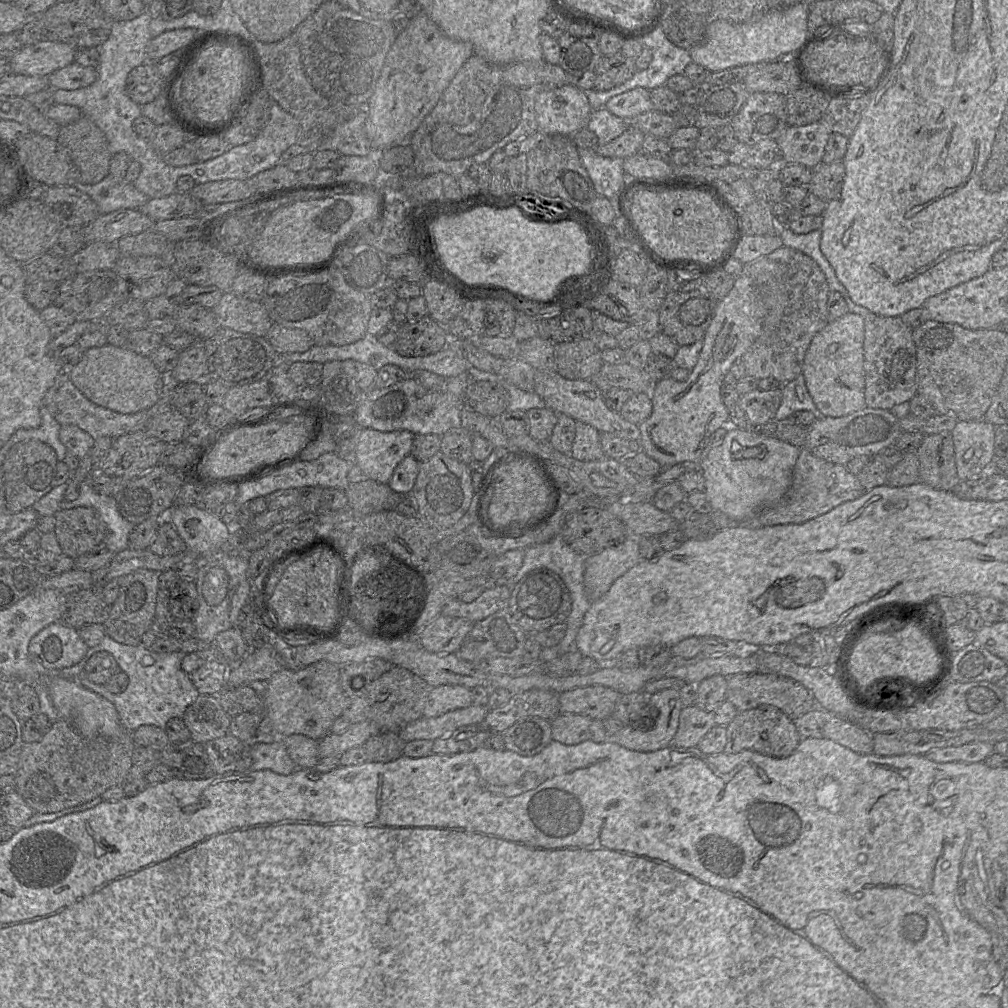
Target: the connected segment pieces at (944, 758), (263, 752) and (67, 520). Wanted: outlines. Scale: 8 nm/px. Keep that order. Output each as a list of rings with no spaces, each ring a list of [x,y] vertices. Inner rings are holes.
[[[971,742],[962,746],[932,749],[923,756],[937,763],[976,763],[983,762],[992,753],[994,753],[994,744],[988,742]]]
[[[282,738],[273,743],[255,744],[250,750],[253,770],[270,770],[280,775],[289,775],[297,768]]]
[[[81,506],[59,509],[53,516],[54,534],[63,555],[76,559],[104,540],[105,524],[93,508]]]

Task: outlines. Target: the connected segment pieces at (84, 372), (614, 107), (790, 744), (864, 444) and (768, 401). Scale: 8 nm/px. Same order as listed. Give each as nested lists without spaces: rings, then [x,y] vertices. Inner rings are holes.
[[[109,343],[85,350],[80,361],[74,367],[62,372],[68,372],[73,384],[90,401],[104,408],[125,414],[147,410],[154,406],[162,396],[168,376],[157,369],[150,356],[138,354],[125,346],[118,347]]]
[[[637,87],[612,97],[604,107],[623,120],[631,120],[637,115],[653,110],[653,103],[650,90]]]
[[[761,705],[739,712],[726,726],[726,729],[727,742],[724,749],[726,753],[751,750],[771,757],[786,758],[794,752],[802,740],[794,721],[777,707],[771,705]]]
[[[868,407],[841,417],[818,416],[808,426],[804,448],[826,461],[846,465],[855,457],[872,457],[881,450],[893,446],[902,432],[899,420],[889,410]]]
[[[781,387],[770,391],[762,391],[756,388],[741,395],[738,405],[745,412],[749,422],[749,427],[754,428],[774,421],[781,400]]]

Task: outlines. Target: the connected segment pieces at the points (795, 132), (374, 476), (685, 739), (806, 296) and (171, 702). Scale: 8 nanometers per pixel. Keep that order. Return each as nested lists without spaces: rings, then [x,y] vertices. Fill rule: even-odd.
[[[822,120],[806,125],[788,125],[777,139],[779,163],[796,163],[814,168],[823,162],[830,129]]]
[[[359,428],[356,465],[369,479],[388,484],[397,466],[410,455],[414,437],[407,430],[382,432]]]
[[[697,705],[686,706],[679,718],[679,727],[671,745],[691,748],[716,726],[714,714],[699,708]]]
[[[788,246],[743,264],[744,273],[752,280],[767,309],[761,335],[741,357],[746,375],[757,380],[774,378],[785,384],[801,374],[812,339],[830,322],[827,309],[830,287],[813,258]]]
[[[107,635],[97,646],[89,648],[85,657],[79,663],[59,671],[48,671],[48,673],[58,673],[62,677],[78,680],[86,662],[92,655],[100,651],[110,653],[120,669],[128,675],[129,684],[127,689],[122,693],[111,693],[104,685],[92,683],[87,679],[79,679],[79,683],[113,703],[118,712],[121,725],[129,733],[143,725],[154,725],[164,729],[169,720],[182,718],[186,709],[200,695],[191,680],[190,674],[181,668],[181,661],[186,655],[185,653],[181,651],[156,653],[151,649],[146,649],[141,644],[125,645],[118,643]]]

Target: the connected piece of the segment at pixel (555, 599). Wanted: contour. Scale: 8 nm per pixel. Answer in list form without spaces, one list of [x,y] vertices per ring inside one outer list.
[[[539,568],[526,573],[511,590],[508,609],[518,625],[528,634],[548,630],[551,626],[566,622],[572,610],[569,590],[562,578],[554,571]]]

